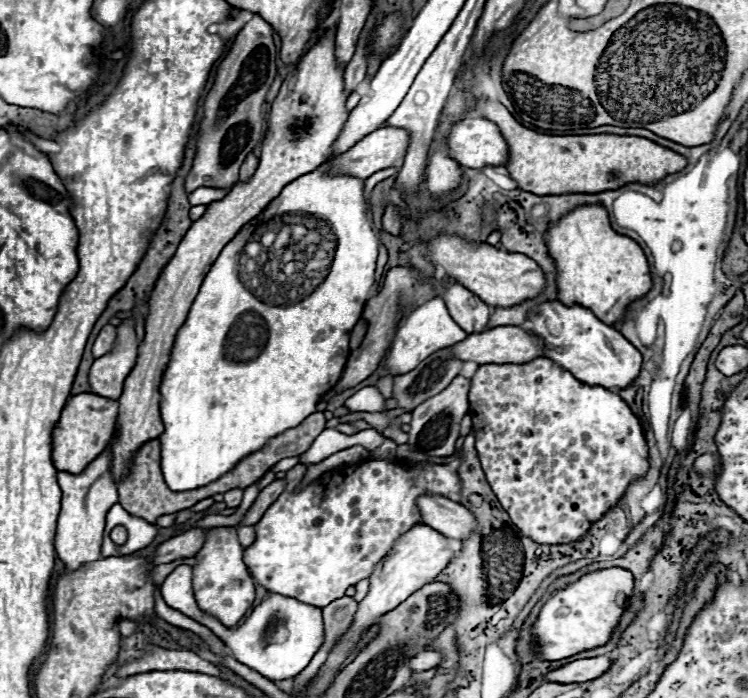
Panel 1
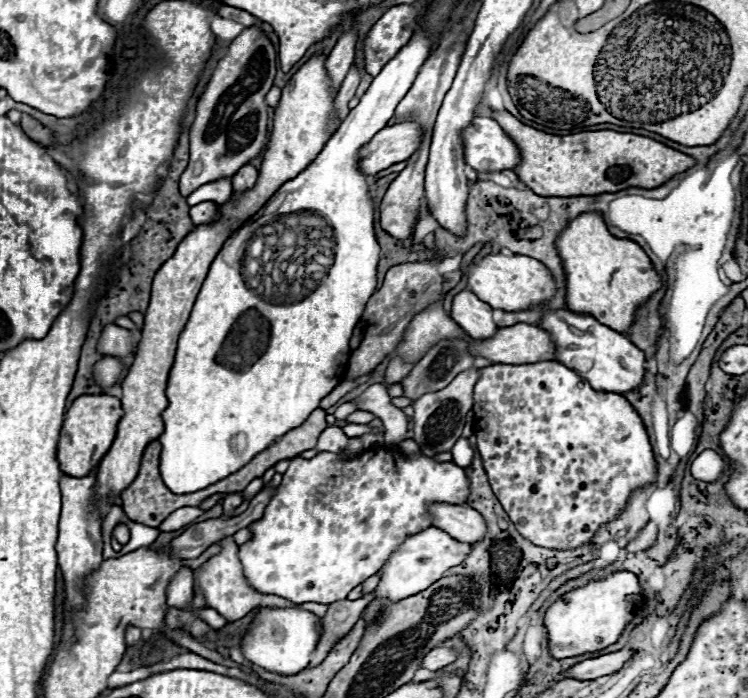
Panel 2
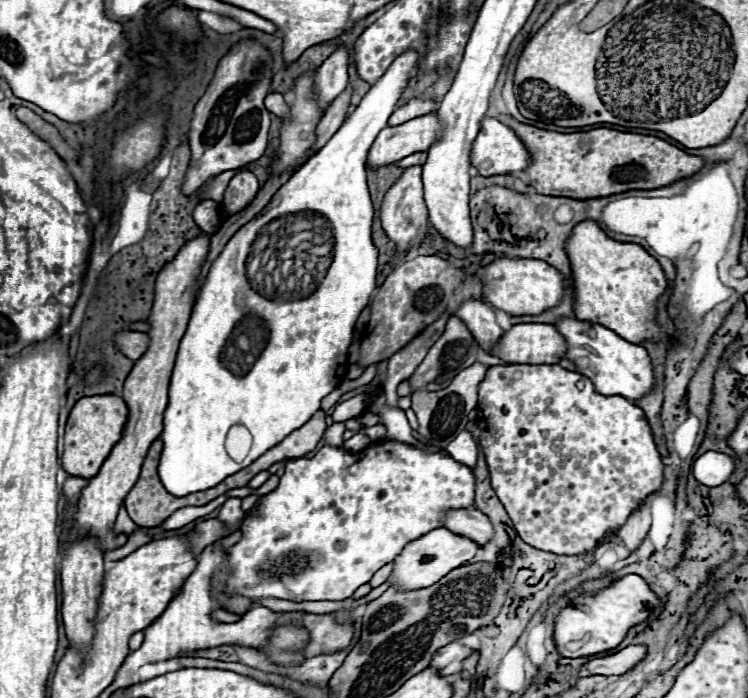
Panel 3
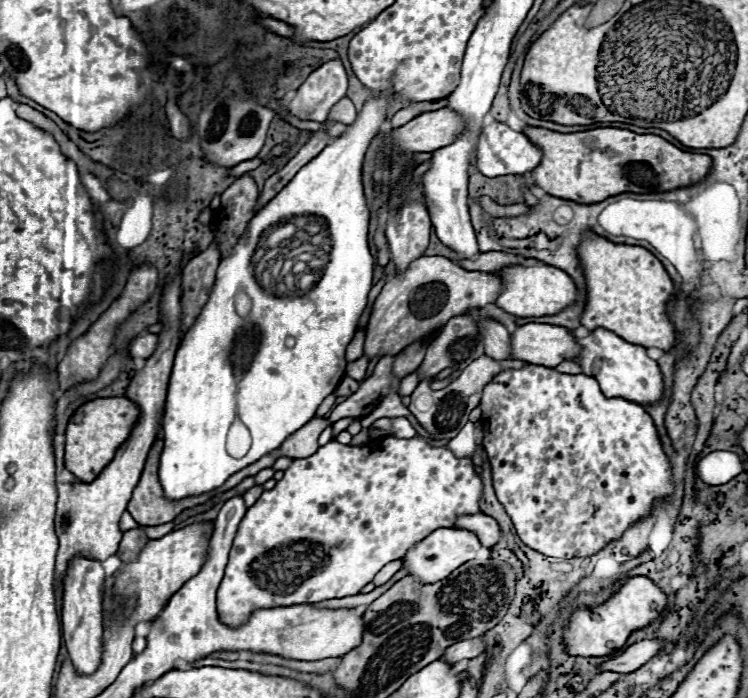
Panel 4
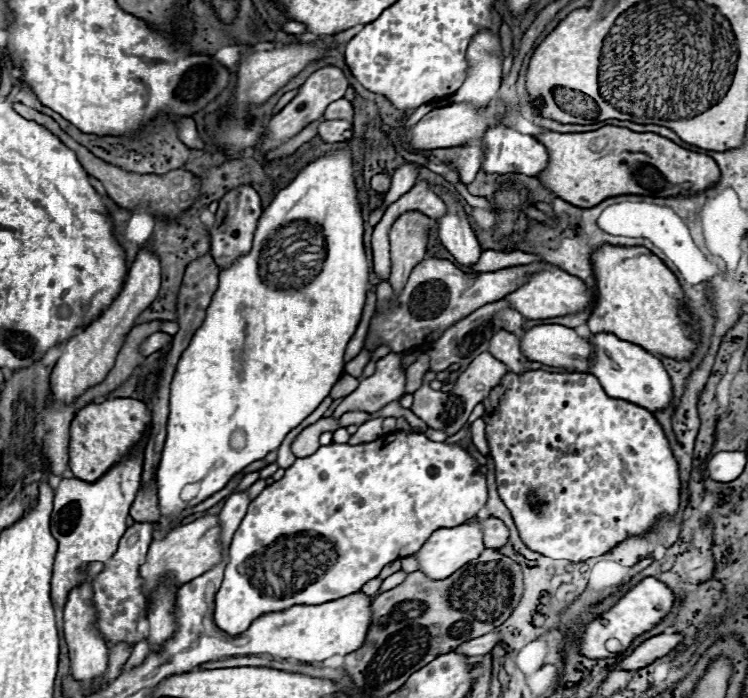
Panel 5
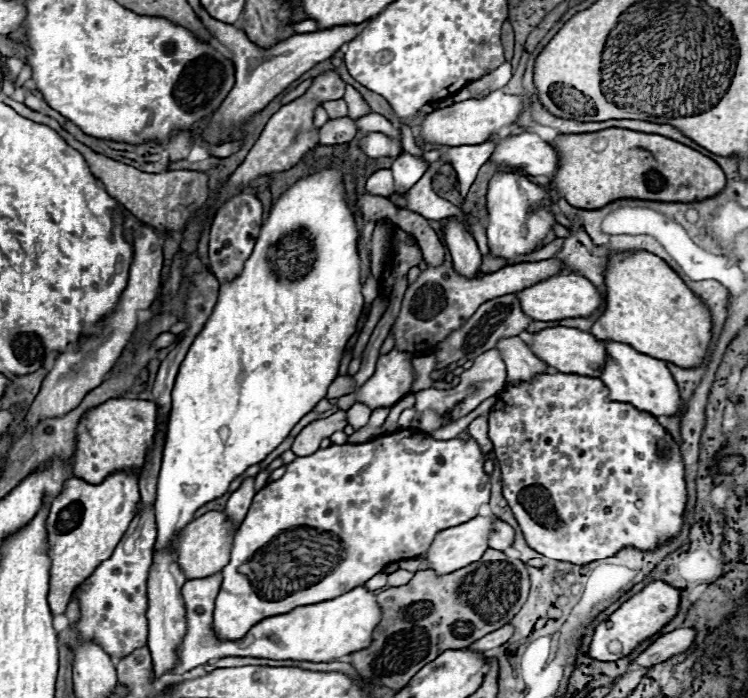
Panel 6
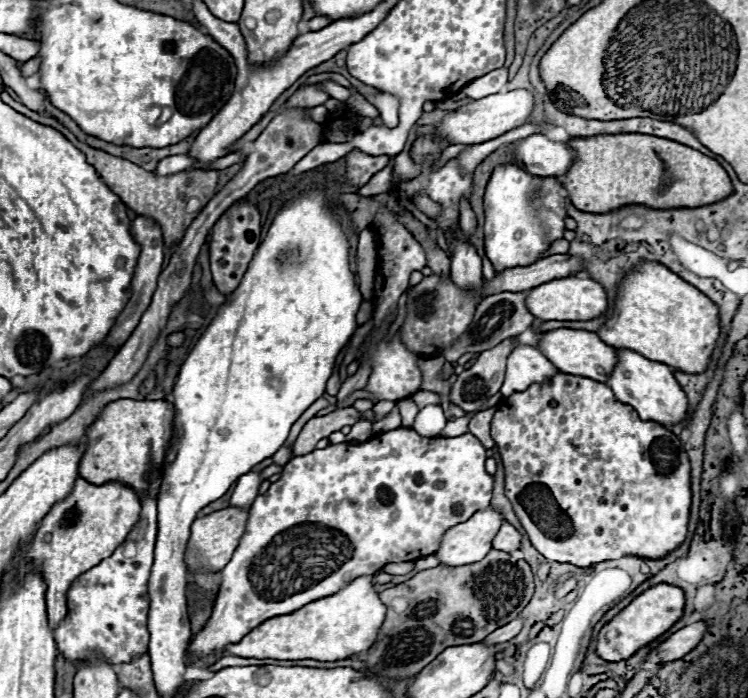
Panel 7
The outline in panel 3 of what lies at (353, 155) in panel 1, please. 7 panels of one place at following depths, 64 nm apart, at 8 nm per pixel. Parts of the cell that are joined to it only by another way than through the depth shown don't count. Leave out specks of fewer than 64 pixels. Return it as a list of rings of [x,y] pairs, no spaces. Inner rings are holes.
[[[438,112],[408,120],[400,126],[384,128],[368,152],[370,166],[386,166],[416,152],[426,152],[444,134]]]

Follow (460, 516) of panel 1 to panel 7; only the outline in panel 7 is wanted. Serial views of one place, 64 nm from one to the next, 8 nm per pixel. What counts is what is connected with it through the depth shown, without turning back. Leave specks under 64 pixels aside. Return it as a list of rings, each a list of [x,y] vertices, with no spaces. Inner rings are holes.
[[[504,522],[502,528],[500,528],[500,532],[496,534],[492,546],[496,550],[502,550],[502,552],[514,552],[514,550],[520,548],[520,542],[522,542],[522,534],[512,524]]]

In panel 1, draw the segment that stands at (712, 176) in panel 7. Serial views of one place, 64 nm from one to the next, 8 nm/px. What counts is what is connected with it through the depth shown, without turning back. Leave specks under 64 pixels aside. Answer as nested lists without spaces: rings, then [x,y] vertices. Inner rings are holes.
[[[474,100],[474,108],[484,114],[484,118],[498,124],[502,136],[506,138],[510,146],[510,158],[506,162],[506,168],[510,176],[518,182],[518,188],[526,192],[536,192],[538,196],[560,196],[568,192],[604,192],[608,188],[618,190],[630,182],[640,184],[658,184],[668,174],[684,170],[688,160],[682,154],[672,152],[670,148],[664,148],[648,138],[640,136],[618,136],[618,134],[582,134],[582,136],[546,136],[538,134],[526,126],[522,126],[502,104],[488,102],[488,100]]]

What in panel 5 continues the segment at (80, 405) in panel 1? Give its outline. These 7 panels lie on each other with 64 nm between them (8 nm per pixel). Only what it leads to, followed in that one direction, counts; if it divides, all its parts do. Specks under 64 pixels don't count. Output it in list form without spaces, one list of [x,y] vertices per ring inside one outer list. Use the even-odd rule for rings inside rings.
[[[114,398],[82,408],[70,426],[70,470],[84,482],[100,480],[114,464],[124,460],[150,428],[152,410],[134,398]]]

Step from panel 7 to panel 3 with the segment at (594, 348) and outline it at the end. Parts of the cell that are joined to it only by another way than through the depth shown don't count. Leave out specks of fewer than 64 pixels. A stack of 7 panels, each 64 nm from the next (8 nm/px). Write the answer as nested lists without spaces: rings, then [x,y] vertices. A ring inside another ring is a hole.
[[[516,324],[494,348],[494,356],[510,364],[558,364],[568,350],[552,324]]]

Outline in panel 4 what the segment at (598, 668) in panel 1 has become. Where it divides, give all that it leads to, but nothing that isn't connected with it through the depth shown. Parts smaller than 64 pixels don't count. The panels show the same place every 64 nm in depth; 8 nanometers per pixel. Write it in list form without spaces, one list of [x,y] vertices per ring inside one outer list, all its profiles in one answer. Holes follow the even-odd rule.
[[[658,638],[636,642],[630,648],[626,648],[620,656],[604,662],[600,666],[600,670],[602,672],[606,672],[606,670],[610,670],[610,672],[622,672],[622,674],[634,672],[640,666],[644,666],[652,656],[656,656],[664,646],[666,646],[666,642],[664,640],[658,640]]]

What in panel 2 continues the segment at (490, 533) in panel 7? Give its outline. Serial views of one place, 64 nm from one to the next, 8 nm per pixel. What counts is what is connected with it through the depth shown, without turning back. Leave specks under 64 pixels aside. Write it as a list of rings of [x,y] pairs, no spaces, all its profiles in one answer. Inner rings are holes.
[[[426,528],[414,536],[408,536],[402,546],[390,556],[390,560],[380,568],[382,578],[376,586],[376,598],[390,598],[390,600],[402,600],[416,592],[422,592],[436,580],[440,580],[446,570],[454,568],[456,564],[462,564],[466,556],[470,554],[470,544],[462,544],[448,536],[440,528]]]

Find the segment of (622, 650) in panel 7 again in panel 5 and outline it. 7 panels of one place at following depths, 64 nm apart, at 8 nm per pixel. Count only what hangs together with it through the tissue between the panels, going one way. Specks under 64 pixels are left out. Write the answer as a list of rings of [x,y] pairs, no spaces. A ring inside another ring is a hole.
[[[644,578],[638,586],[630,588],[626,592],[626,596],[622,596],[616,606],[612,606],[608,612],[604,612],[602,618],[596,618],[596,620],[592,620],[584,626],[580,652],[588,658],[594,658],[594,660],[616,658],[618,654],[606,650],[608,640],[616,638],[616,640],[620,640],[622,648],[628,650],[628,646],[634,642],[634,638],[638,638],[640,634],[652,630],[672,610],[672,604],[674,604],[674,594],[666,584],[658,582],[656,578]]]

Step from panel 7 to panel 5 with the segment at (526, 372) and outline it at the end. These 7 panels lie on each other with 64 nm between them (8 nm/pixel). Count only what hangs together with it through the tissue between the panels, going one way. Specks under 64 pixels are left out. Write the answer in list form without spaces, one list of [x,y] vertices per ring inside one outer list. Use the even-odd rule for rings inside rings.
[[[504,330],[492,336],[488,352],[492,352],[500,362],[504,362],[510,372],[528,372],[528,370],[546,368],[546,366],[540,366],[540,364],[528,360],[520,352],[520,338],[516,334],[510,334]]]

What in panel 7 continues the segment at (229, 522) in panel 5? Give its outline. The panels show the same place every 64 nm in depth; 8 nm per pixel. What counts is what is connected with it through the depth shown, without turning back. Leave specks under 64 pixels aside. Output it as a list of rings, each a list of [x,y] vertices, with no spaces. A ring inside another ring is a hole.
[[[248,472],[244,476],[240,476],[236,482],[236,488],[232,492],[230,504],[240,506],[240,508],[248,508],[252,504],[250,498],[258,496],[258,488],[260,488],[262,481],[261,472]]]

